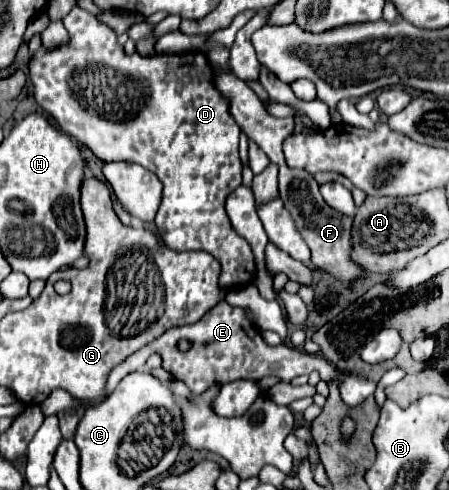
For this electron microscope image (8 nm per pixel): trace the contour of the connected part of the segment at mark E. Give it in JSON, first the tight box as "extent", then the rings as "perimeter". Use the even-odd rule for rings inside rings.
{"extent":[106,302,376,406],"perimeter":[[[222,302],[216,308],[212,308],[200,322],[190,324],[190,326],[170,328],[160,338],[156,338],[154,342],[150,342],[142,350],[131,354],[124,364],[116,366],[110,374],[110,378],[108,378],[108,386],[106,386],[108,394],[114,390],[114,386],[124,376],[143,366],[148,356],[154,354],[154,352],[162,356],[162,368],[168,370],[170,374],[174,374],[178,380],[182,380],[190,388],[190,392],[196,394],[196,396],[206,392],[206,388],[212,388],[214,384],[226,384],[226,382],[234,382],[234,380],[240,380],[240,378],[260,380],[264,376],[276,376],[276,378],[282,378],[282,380],[290,382],[292,378],[302,376],[302,374],[308,376],[310,372],[318,372],[320,380],[324,380],[326,384],[342,378],[338,388],[340,388],[340,396],[342,396],[344,404],[348,404],[348,406],[356,406],[356,404],[364,402],[376,390],[376,382],[366,380],[364,376],[360,376],[356,372],[338,370],[334,364],[324,360],[322,356],[300,352],[300,350],[296,350],[292,346],[286,346],[286,344],[268,346],[262,340],[258,328],[248,320],[244,308],[232,308],[228,302]],[[180,340],[190,340],[192,348],[188,352],[178,350]]]}

